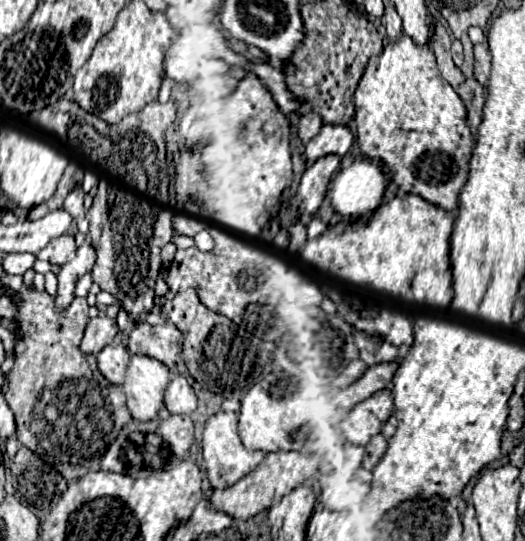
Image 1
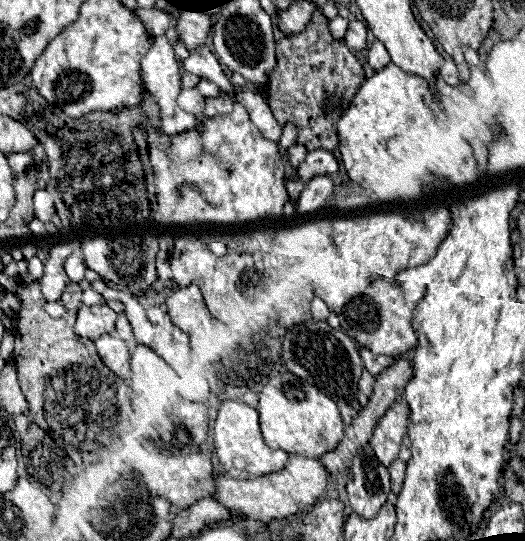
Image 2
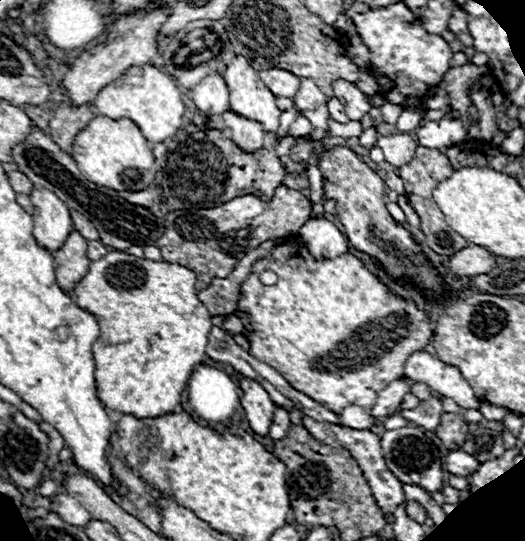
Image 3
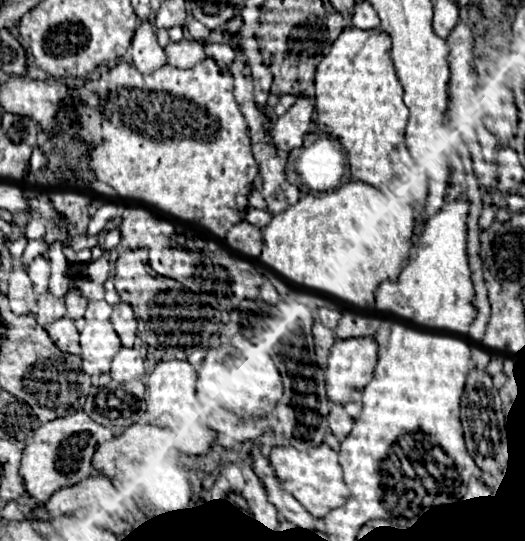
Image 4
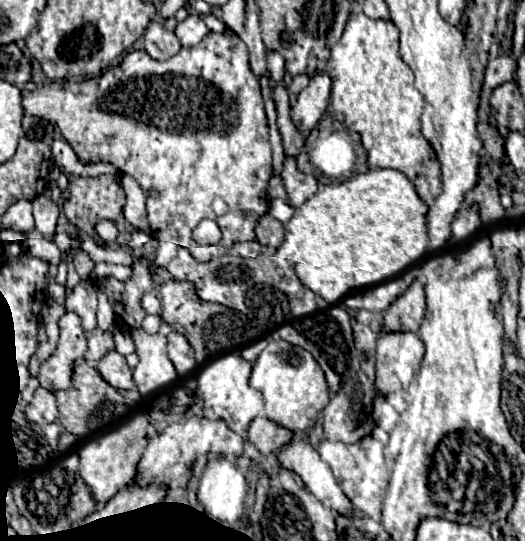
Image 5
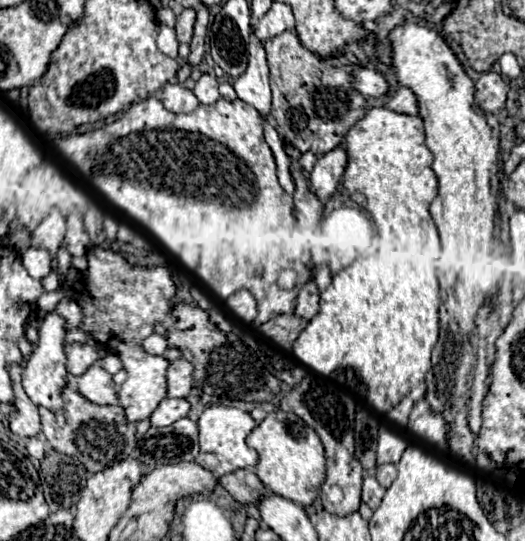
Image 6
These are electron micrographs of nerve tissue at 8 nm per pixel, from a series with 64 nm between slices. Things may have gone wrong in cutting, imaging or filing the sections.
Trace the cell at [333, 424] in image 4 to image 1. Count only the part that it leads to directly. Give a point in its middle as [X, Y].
[375, 450]

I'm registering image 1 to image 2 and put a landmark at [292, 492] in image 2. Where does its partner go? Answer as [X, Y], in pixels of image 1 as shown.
[263, 491]

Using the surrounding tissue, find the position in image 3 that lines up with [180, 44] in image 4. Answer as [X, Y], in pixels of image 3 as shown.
[403, 402]

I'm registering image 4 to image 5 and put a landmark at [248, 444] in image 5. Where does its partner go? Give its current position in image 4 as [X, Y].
[197, 435]

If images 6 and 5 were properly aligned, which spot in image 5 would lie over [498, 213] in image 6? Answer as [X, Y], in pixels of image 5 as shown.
[488, 129]

